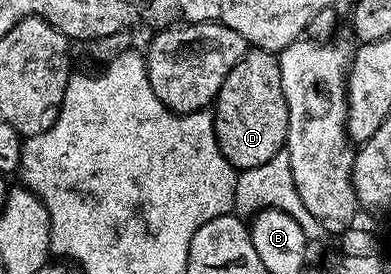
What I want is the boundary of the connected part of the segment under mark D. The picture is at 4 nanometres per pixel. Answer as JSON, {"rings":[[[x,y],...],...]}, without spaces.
{"rings":[[[249,49],[226,76],[214,103],[216,139],[222,156],[237,171],[257,168],[285,149],[288,141],[288,105],[280,85],[280,59],[267,50]]]}

